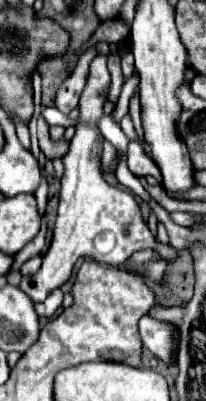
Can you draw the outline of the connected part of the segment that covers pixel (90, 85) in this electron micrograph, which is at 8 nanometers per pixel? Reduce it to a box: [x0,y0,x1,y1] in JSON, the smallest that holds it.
[21,55,173,301]

